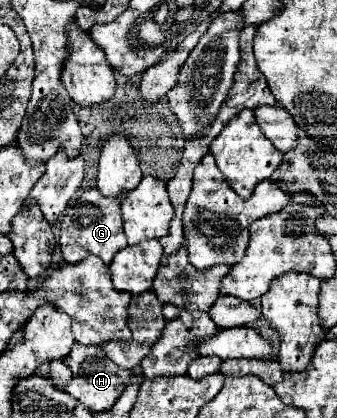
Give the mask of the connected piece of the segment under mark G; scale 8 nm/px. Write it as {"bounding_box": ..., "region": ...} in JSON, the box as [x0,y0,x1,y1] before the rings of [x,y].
{"bounding_box":[60,188,128,264],"region":[[[98,188],[84,190],[60,220],[60,250],[64,260],[70,264],[76,264],[90,254],[96,254],[104,260],[104,264],[110,264],[114,254],[126,246],[128,242],[122,230],[120,200],[116,196],[102,196]]]}

